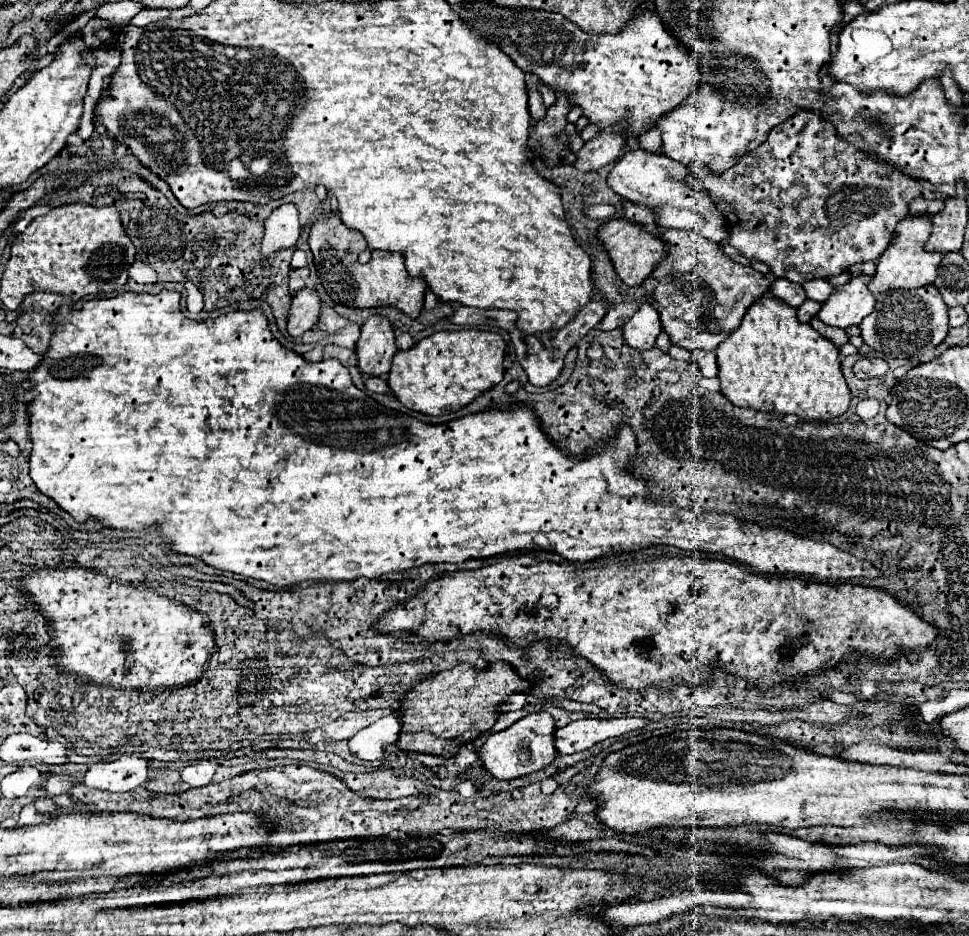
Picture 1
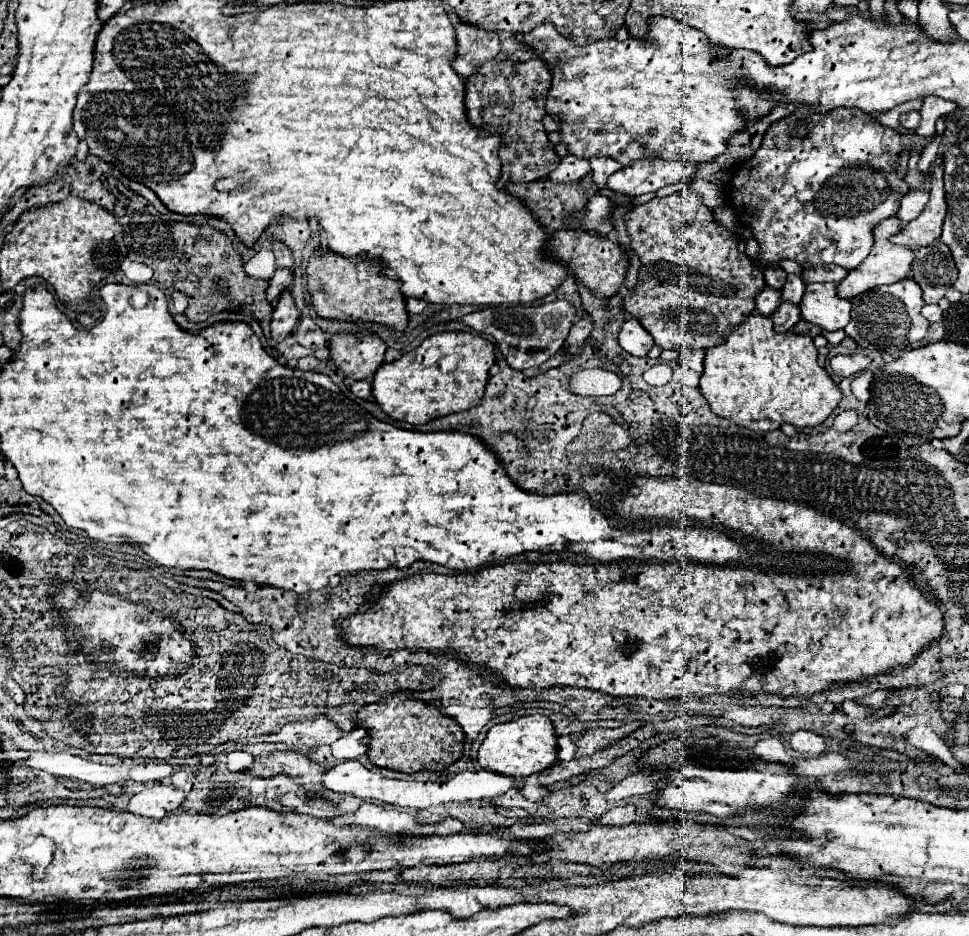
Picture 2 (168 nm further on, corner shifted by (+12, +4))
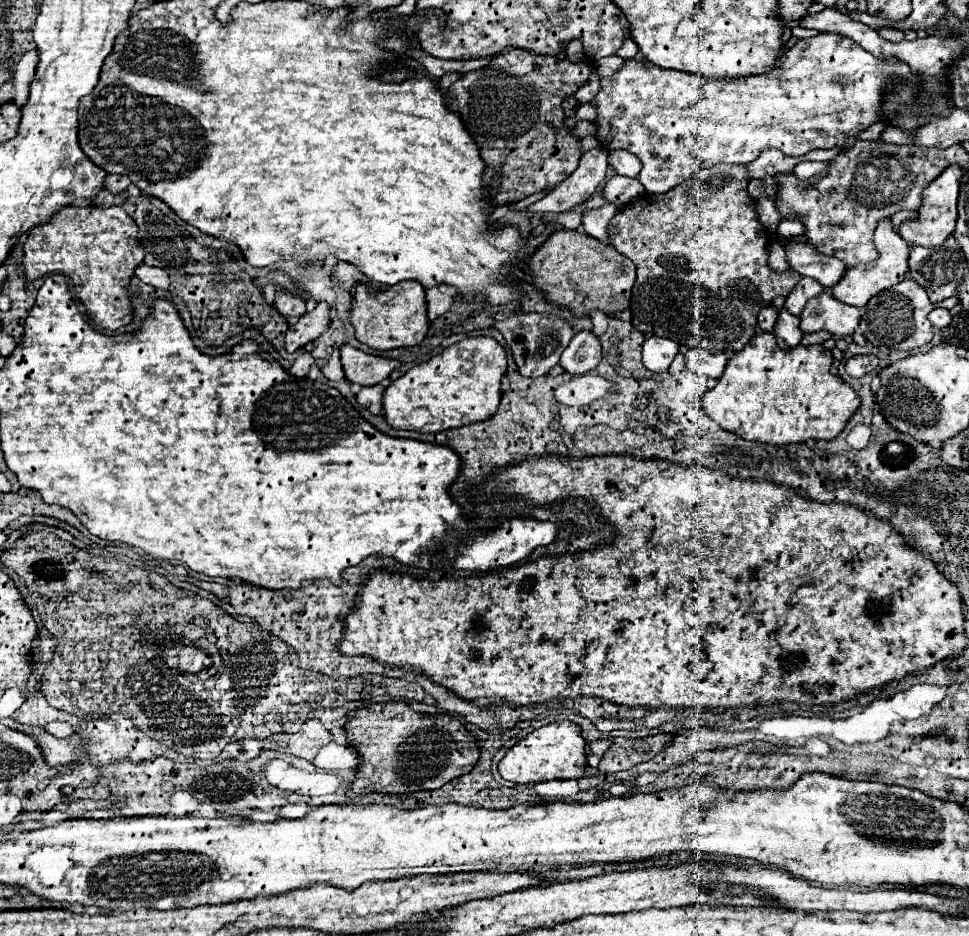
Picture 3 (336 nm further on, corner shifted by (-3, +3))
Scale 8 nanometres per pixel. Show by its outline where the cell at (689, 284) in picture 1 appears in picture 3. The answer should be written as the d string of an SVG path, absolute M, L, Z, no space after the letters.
M721 164L721 174L735 176L727 186L713 192L709 202L697 204L687 198L689 182L667 194L641 196L623 206L611 220L607 234L611 246L631 258L637 268L633 286L631 314L633 326L645 336L663 336L689 348L707 348L719 352L739 352L757 332L757 314L769 306L775 296L789 296L801 276L793 270L775 272L769 268L769 232L759 222L755 202L747 194L749 172L743 164Z

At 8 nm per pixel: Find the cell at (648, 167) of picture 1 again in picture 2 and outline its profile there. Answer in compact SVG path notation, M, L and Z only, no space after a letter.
M592 157L590 165L592 165L592 181L598 185L598 189L606 189L608 177L622 167L618 161L610 157Z

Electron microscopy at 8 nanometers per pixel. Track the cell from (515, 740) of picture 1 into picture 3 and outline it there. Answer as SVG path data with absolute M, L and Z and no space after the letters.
M569 720L551 722L537 728L517 746L507 750L507 756L499 764L499 774L513 784L537 784L547 780L579 780L587 770L587 754L581 728Z

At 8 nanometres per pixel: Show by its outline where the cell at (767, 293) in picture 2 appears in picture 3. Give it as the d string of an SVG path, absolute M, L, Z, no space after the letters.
M765 306L765 308L759 312L757 326L759 326L763 332L773 332L775 322L777 322L777 310L775 310L773 306Z

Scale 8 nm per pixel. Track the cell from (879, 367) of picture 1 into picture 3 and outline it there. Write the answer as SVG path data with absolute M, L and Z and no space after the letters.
M855 356L855 358L849 358L847 360L847 374L853 376L853 378L861 378L869 372L873 372L877 368L879 360L875 356Z

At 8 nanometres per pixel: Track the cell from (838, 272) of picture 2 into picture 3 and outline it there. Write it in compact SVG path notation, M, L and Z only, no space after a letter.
M789 242L785 246L787 264L801 276L815 278L825 288L833 288L845 272L845 264L833 256L823 256L815 246L805 242Z

